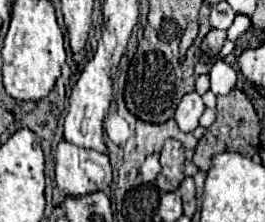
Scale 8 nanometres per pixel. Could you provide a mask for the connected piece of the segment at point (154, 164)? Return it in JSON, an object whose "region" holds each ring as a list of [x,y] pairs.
{"region":[[[148,156],[148,158],[146,158],[146,162],[144,162],[144,164],[142,164],[142,168],[140,168],[140,176],[142,176],[144,184],[152,184],[152,182],[156,180],[158,172],[160,172],[158,156]]]}

